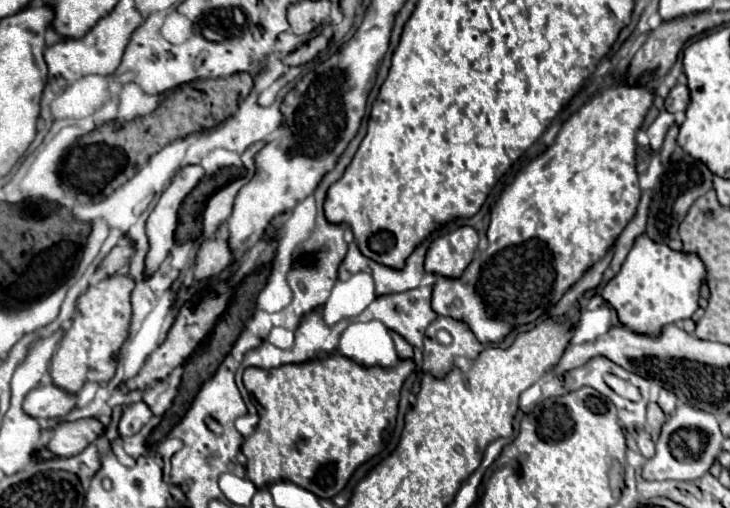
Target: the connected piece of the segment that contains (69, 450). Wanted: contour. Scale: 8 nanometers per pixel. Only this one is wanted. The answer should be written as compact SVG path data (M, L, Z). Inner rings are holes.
M97 418L63 422L53 430L53 438L49 440L47 448L59 458L69 458L93 444L103 434L103 430L105 426Z

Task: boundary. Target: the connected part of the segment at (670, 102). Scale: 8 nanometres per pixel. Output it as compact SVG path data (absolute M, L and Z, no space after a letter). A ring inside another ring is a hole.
M677 84L675 88L671 88L671 92L669 92L667 100L665 100L665 110L675 114L675 112L685 110L687 104L689 104L689 90L687 90L687 86Z

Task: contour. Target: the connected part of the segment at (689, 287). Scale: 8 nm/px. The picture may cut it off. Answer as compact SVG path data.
M641 234L619 274L607 282L601 296L617 310L619 320L627 328L657 334L665 324L693 316L699 308L699 290L703 284L707 284L707 268L697 254L671 250L667 244L653 242L647 234Z

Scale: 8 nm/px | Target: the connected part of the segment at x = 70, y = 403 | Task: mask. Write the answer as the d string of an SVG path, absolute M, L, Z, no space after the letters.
M47 384L47 386L33 388L27 394L23 408L27 414L35 418L63 418L75 408L75 404L77 404L75 394L55 384Z

